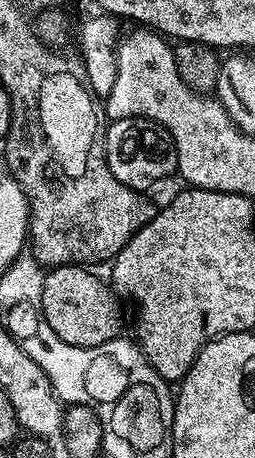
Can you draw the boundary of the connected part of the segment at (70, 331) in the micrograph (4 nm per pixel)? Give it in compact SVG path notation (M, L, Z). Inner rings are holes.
M77 262L50 267L45 272L42 286L42 313L48 326L63 342L80 348L99 346L119 336L115 293L106 281L104 284L95 273L85 268L88 267Z

